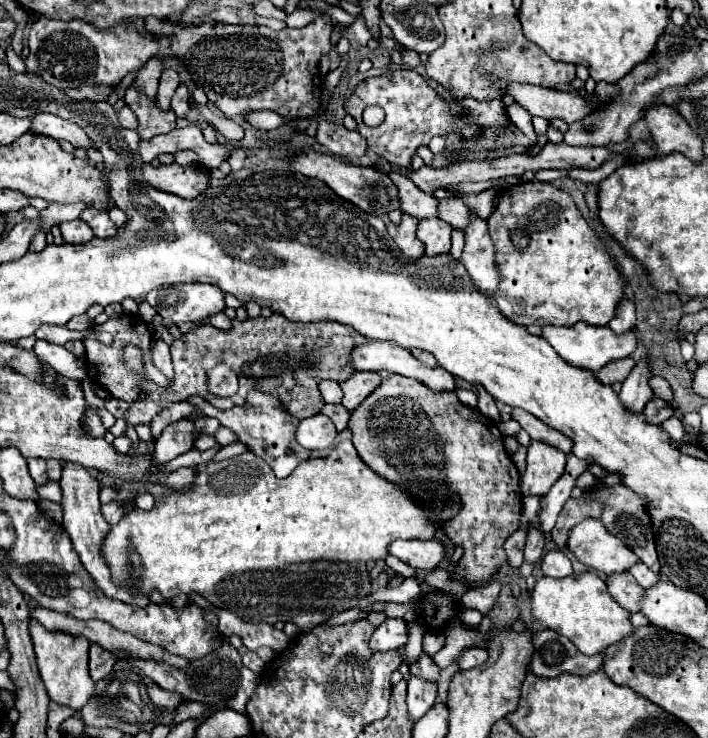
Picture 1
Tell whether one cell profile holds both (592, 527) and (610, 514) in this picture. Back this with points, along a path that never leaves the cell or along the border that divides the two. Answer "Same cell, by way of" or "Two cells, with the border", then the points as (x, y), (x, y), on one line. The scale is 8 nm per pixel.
Two cells, with the border (568, 540), (569, 532), (579, 522), (588, 517), (599, 517), (604, 522), (606, 529), (621, 541)

